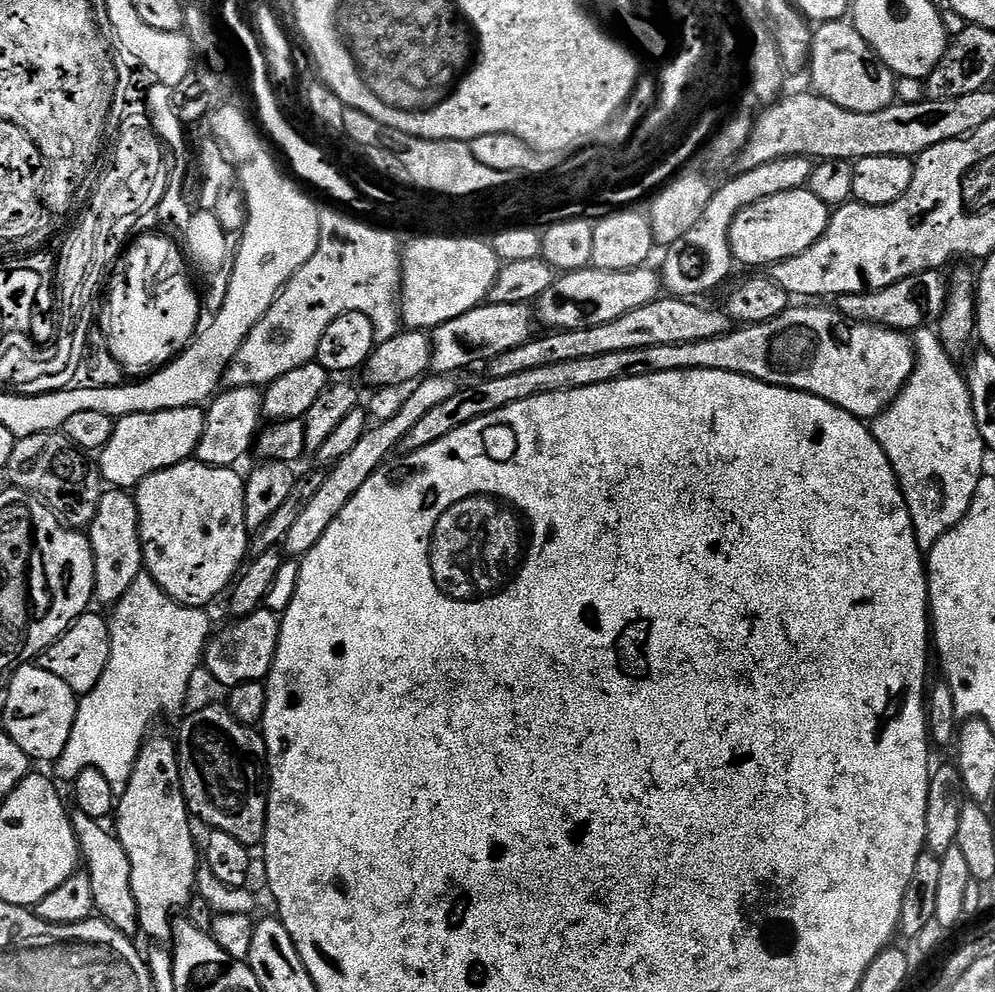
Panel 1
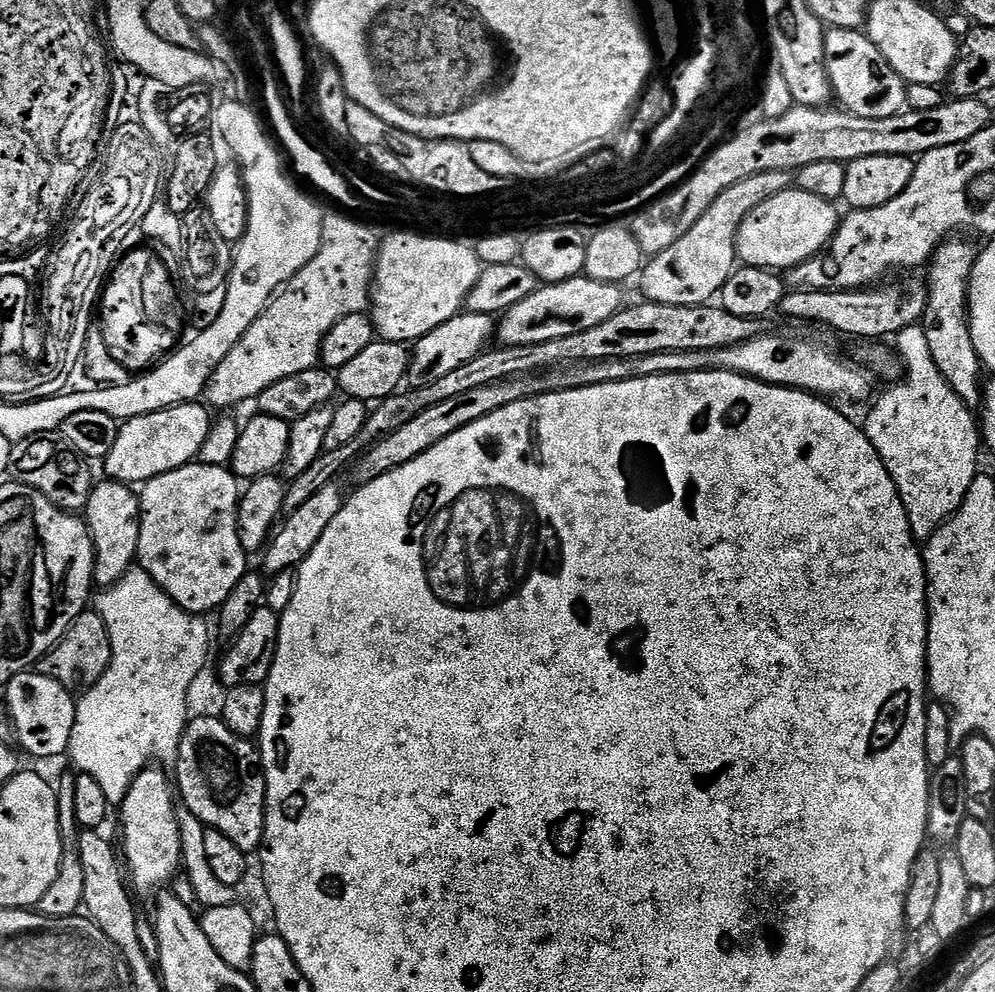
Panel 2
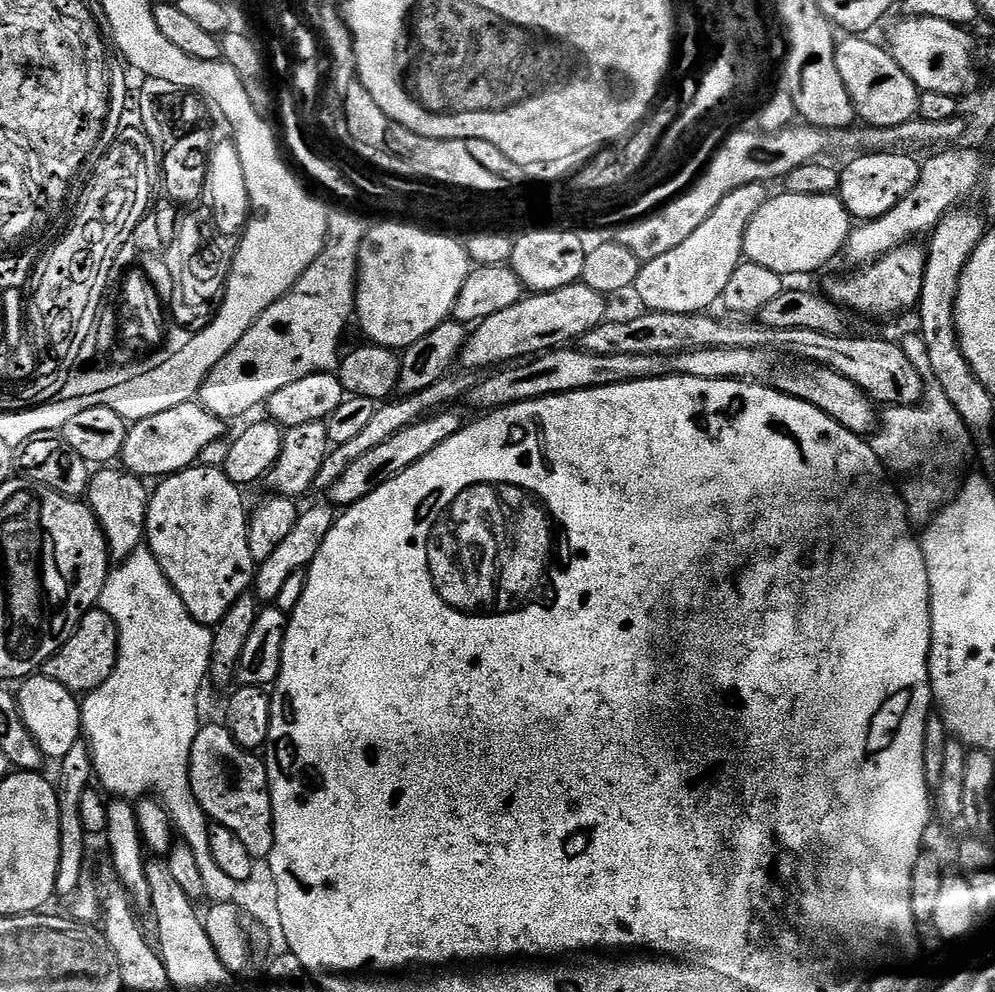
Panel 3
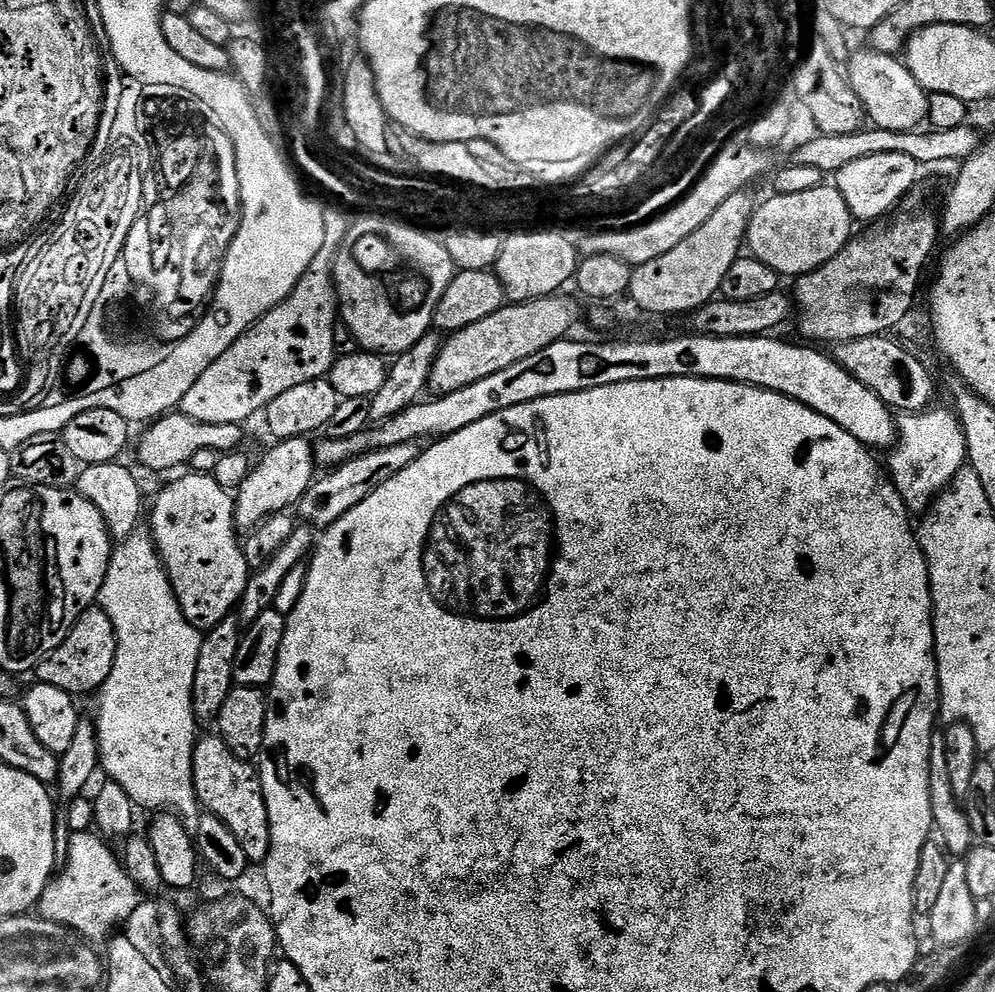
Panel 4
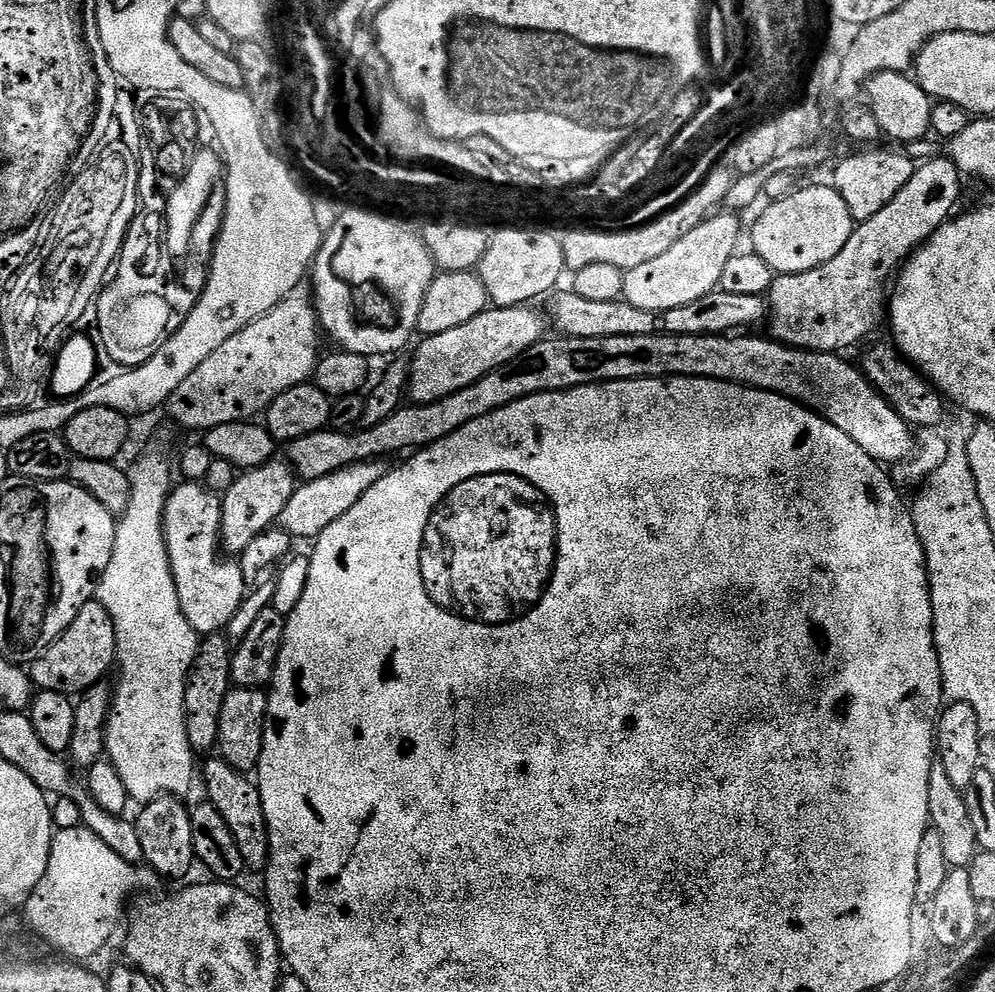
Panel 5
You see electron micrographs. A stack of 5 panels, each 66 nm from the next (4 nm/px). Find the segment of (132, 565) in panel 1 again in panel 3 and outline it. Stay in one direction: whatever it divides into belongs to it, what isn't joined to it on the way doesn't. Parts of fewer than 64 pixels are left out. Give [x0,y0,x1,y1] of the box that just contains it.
[86,466,150,562]

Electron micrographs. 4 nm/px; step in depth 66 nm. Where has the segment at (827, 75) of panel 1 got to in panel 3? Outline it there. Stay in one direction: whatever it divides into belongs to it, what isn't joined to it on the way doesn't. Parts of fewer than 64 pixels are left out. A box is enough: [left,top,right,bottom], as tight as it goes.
[835,34,920,128]

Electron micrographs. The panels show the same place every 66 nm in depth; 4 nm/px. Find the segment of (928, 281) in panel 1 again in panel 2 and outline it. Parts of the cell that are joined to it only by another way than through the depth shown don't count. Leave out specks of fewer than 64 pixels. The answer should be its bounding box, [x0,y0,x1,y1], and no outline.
[778,279,928,342]

